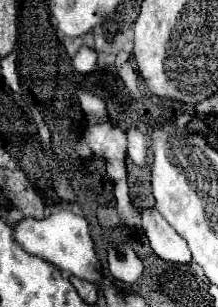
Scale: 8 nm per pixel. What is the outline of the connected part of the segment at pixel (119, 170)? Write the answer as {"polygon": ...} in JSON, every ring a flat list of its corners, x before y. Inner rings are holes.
{"polygon":[[107,161,107,173,113,181,119,181,127,175,125,171,125,161]]}

